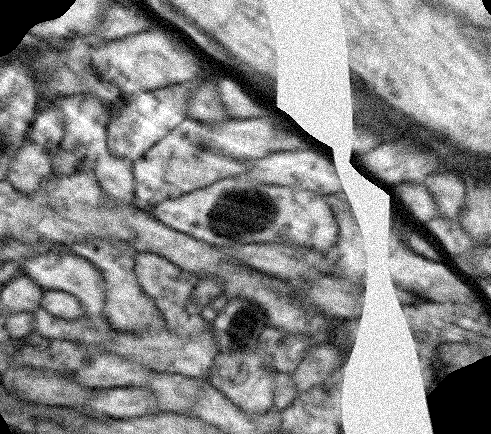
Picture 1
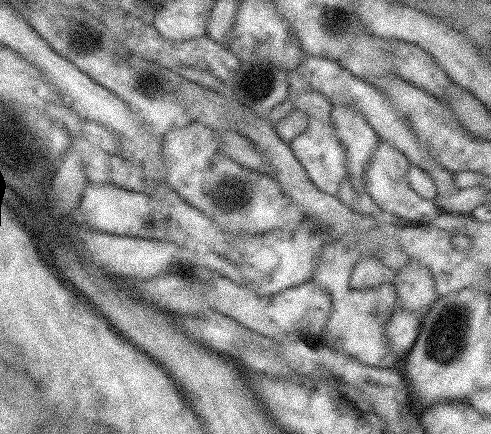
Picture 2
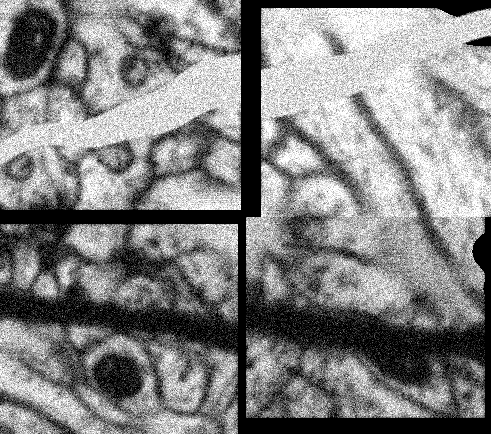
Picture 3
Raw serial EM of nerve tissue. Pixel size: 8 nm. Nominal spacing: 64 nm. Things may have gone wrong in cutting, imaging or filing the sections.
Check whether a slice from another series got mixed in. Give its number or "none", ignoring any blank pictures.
none

